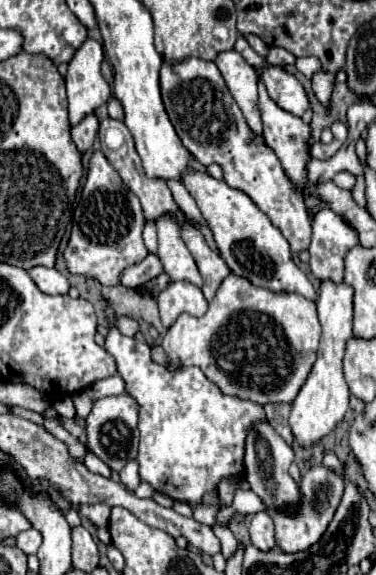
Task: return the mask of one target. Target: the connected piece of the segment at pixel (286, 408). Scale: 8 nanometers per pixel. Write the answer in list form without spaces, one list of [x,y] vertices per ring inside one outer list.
[[[265,403],[263,405],[267,421],[273,425],[273,429],[291,445],[293,443],[293,433],[289,429],[289,413],[291,413],[291,405],[289,403]]]

